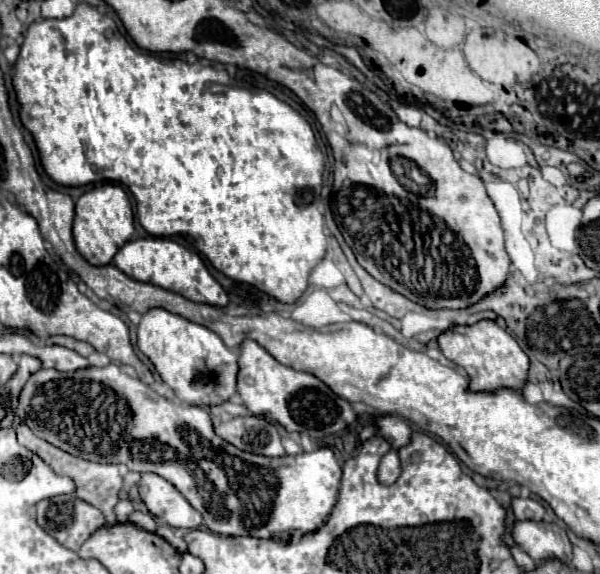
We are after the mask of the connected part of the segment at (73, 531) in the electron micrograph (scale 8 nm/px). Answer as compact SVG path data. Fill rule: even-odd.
M58 495L40 501L36 509L38 525L72 551L78 551L102 525L102 515L90 515L90 503L82 499L62 499L62 495Z

